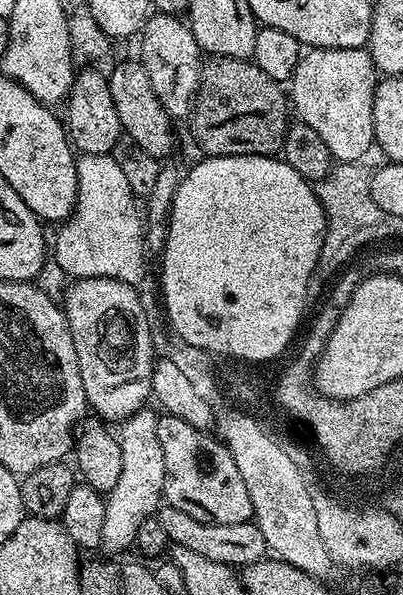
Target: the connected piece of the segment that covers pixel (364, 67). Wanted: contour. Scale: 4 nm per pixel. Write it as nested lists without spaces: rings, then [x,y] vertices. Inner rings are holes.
[[[311,47],[303,54],[296,65],[294,76],[288,84],[288,99],[297,118],[304,125],[316,129],[316,133],[328,145],[330,154],[339,163],[352,163],[361,160],[375,146],[374,126],[372,125],[372,101],[374,88],[378,86],[379,72],[374,66],[372,57],[366,47],[356,49],[328,49]]]

